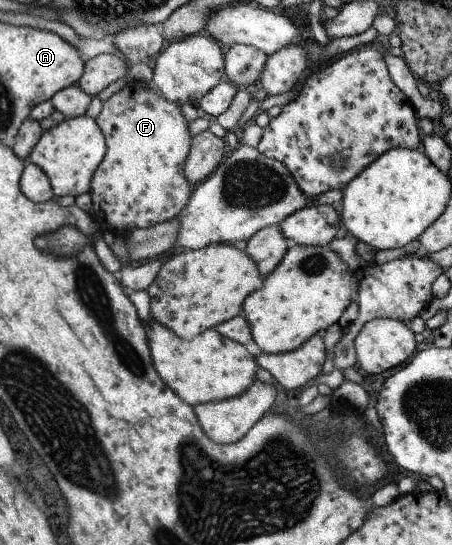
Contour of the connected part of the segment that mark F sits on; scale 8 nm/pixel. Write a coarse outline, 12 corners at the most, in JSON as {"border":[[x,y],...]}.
{"border":[[126,81],[95,122],[94,208],[128,234],[174,219],[192,188],[181,106]]}

